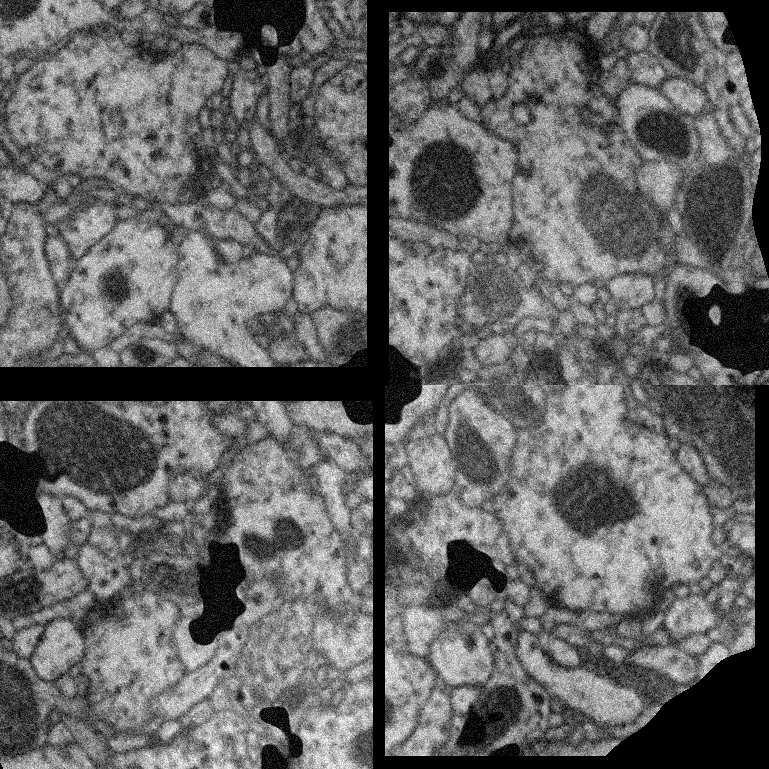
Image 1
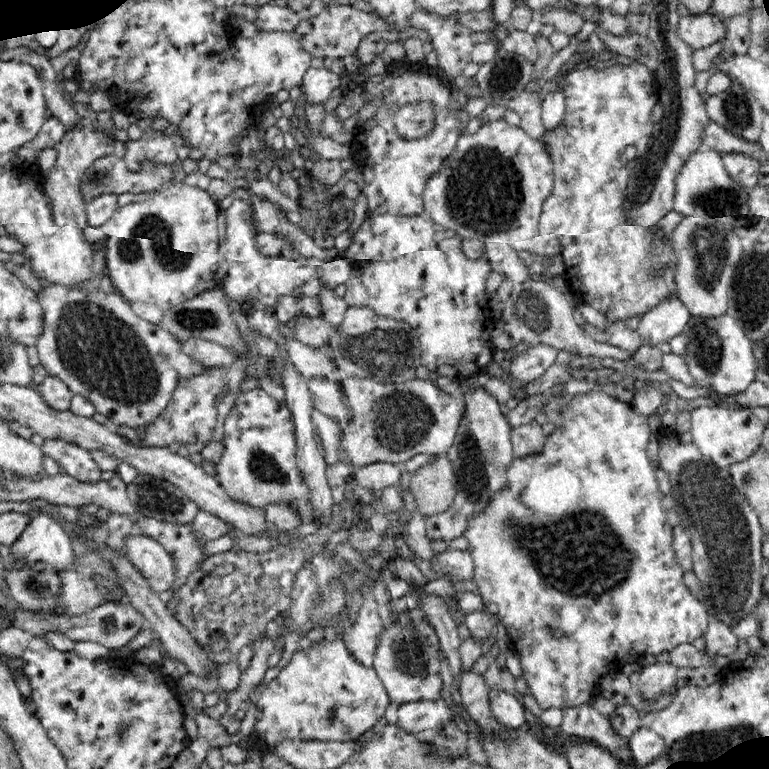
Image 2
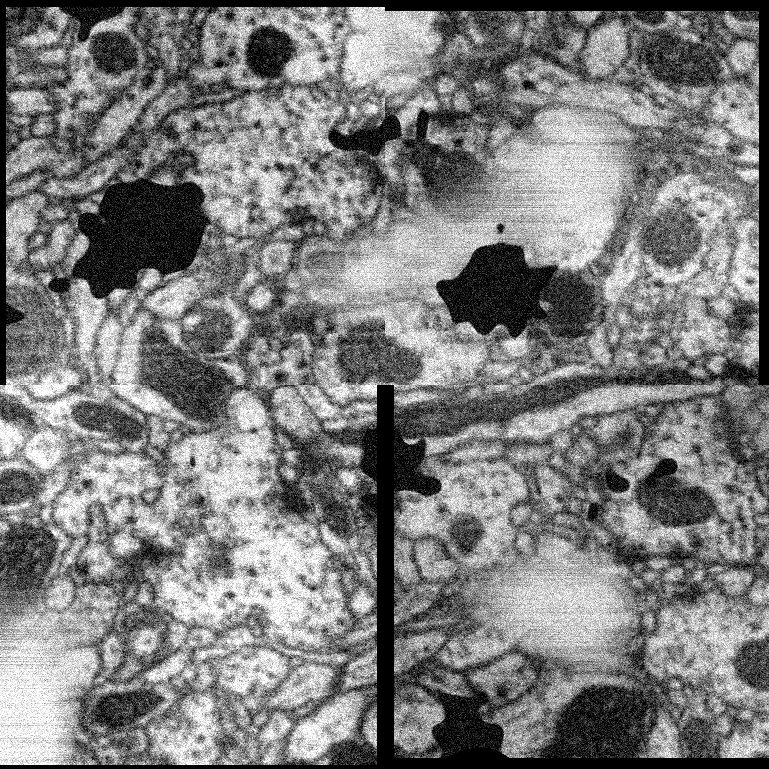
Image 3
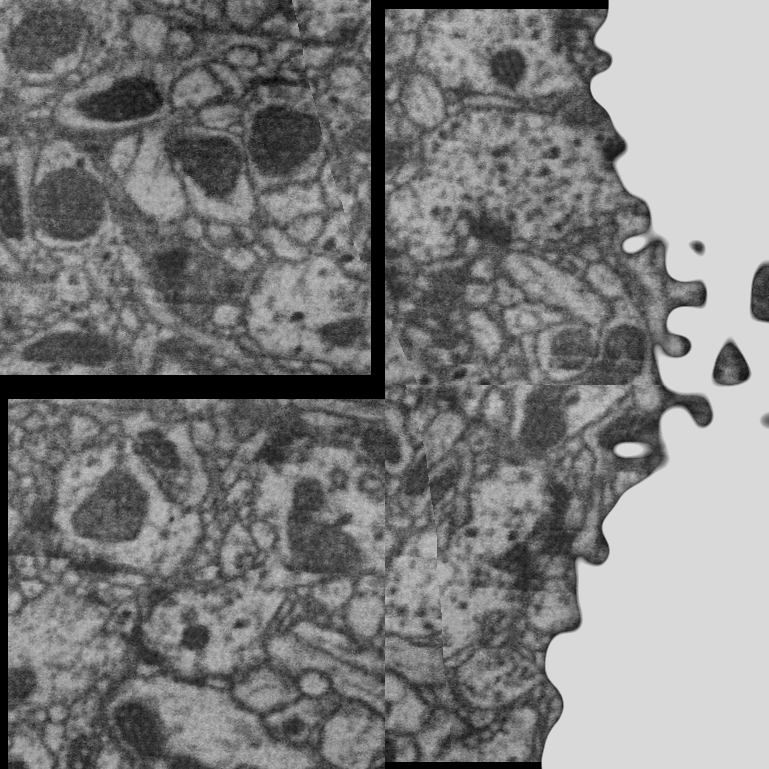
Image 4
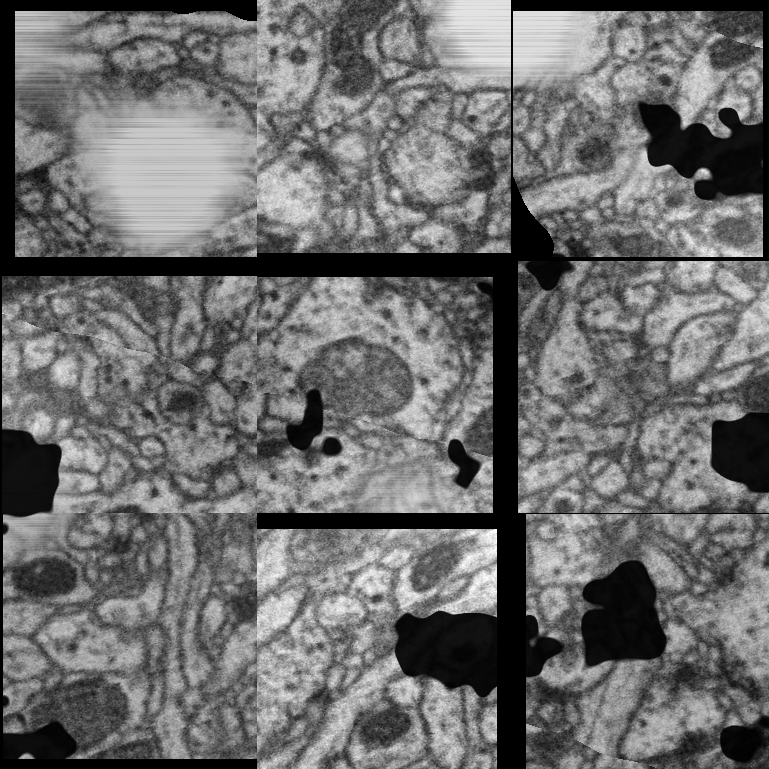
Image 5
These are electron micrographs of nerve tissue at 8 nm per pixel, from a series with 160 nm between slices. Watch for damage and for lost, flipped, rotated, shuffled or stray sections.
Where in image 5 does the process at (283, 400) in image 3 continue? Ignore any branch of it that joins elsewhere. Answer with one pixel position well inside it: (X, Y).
(398, 40)

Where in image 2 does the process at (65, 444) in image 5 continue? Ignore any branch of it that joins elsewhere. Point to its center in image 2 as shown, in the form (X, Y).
(3, 189)

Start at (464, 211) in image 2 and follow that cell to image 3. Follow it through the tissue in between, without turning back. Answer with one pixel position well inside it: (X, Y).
(561, 553)

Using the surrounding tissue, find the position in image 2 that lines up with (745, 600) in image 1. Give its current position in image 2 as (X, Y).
(702, 700)

